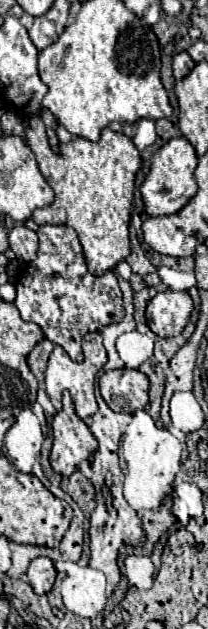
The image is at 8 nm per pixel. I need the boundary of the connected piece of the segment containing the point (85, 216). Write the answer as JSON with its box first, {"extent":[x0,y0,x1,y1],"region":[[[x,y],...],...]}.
{"extent":[23,117,141,275],"region":[[[25,117],[23,129],[27,145],[31,145],[43,177],[55,191],[55,201],[47,207],[35,209],[31,219],[37,225],[49,223],[73,227],[79,235],[89,271],[93,275],[103,275],[129,255],[127,227],[131,217],[135,173],[141,167],[137,147],[127,135],[105,127],[97,143],[73,137],[69,143],[59,143],[59,151],[53,151],[41,117]]]}

